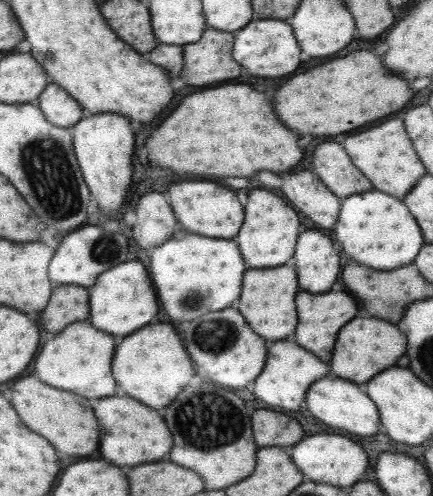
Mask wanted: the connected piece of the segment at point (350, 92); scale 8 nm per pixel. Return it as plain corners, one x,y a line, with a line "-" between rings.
361,49
291,77
275,91
273,109
283,125
299,135
339,135
399,111
411,97
409,83
383,67
383,55

